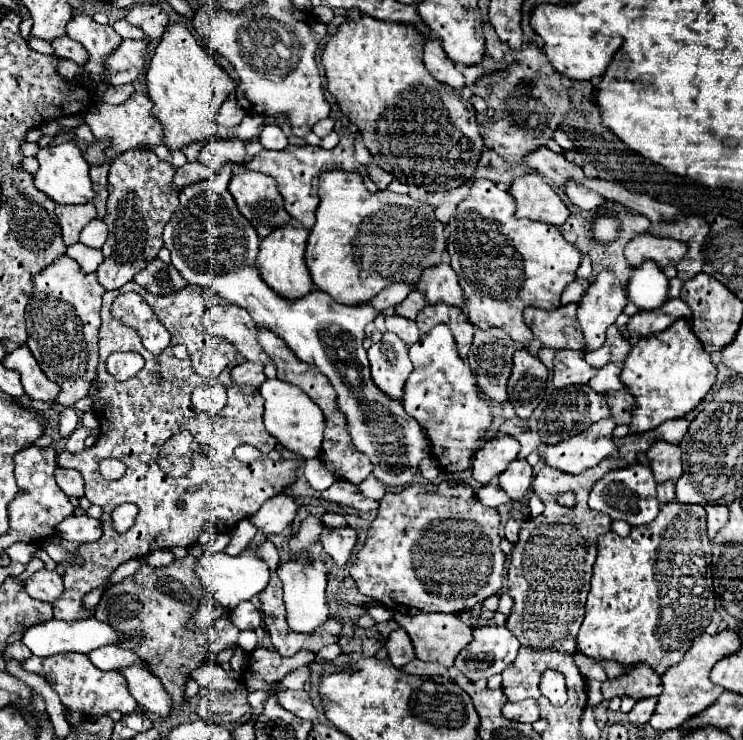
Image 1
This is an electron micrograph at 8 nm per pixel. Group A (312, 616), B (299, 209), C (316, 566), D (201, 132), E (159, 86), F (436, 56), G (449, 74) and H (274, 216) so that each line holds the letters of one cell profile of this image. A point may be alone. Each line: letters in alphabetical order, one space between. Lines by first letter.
A C
B
D E
F G
H

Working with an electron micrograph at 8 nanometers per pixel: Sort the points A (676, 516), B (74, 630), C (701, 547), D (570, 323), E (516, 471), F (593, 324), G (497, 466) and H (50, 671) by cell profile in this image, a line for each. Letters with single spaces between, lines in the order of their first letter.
A C
B
D
E
F
G
H

